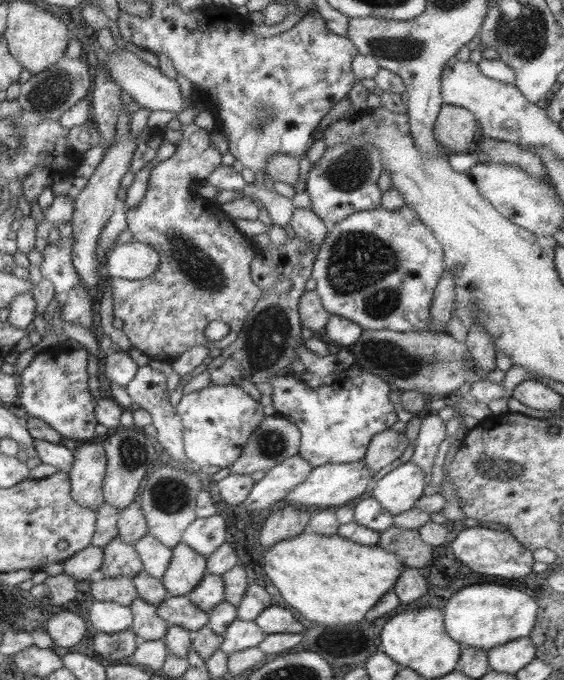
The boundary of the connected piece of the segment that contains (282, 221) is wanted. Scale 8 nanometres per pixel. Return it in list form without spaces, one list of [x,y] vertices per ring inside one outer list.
[[[246,183],[242,188],[242,193],[243,197],[249,197],[265,208],[272,219],[272,224],[281,226],[281,228],[290,224],[294,210],[291,199],[279,195],[271,187],[258,187],[252,183]]]

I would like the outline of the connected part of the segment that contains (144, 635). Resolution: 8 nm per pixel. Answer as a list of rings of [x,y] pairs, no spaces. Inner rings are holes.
[[[137,597],[131,601],[129,608],[132,614],[130,629],[138,639],[159,640],[164,636],[168,624],[157,616],[155,605]]]

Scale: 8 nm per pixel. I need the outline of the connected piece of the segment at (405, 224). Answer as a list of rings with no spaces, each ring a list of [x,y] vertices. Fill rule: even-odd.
[[[380,206],[373,210],[354,212],[349,216],[333,223],[333,228],[327,232],[327,236],[323,239],[323,243],[319,246],[312,265],[310,278],[315,281],[314,292],[319,296],[322,308],[329,314],[342,317],[343,319],[355,322],[362,330],[391,330],[394,332],[431,332],[443,333],[443,327],[437,327],[430,322],[428,318],[429,306],[433,297],[434,289],[437,287],[439,278],[444,274],[444,265],[442,260],[443,254],[441,246],[435,240],[433,233],[417,218],[415,212],[411,208],[405,206],[389,212]]]

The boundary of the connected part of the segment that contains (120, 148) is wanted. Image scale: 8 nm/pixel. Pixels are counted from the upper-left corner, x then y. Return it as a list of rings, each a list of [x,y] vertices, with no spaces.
[[[138,107],[136,111],[131,113],[127,136],[123,136],[121,140],[104,149],[101,161],[97,164],[89,179],[87,179],[83,189],[74,192],[73,214],[70,220],[71,238],[73,238],[71,263],[79,281],[87,292],[91,291],[92,287],[97,287],[97,281],[100,279],[100,274],[96,271],[96,268],[98,268],[98,262],[96,262],[97,240],[99,240],[103,224],[107,222],[116,205],[120,203],[116,196],[116,192],[119,190],[119,182],[129,170],[131,155],[135,151],[135,139],[141,135],[139,131],[147,125],[147,118],[150,112],[151,110],[147,110],[147,108]]]

